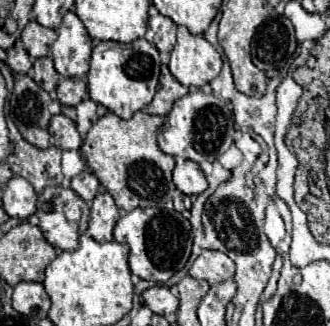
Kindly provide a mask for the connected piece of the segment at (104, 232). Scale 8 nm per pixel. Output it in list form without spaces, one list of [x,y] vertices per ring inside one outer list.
[[[99,193],[91,201],[91,219],[87,233],[95,241],[111,241],[117,219],[119,219],[119,207],[115,205],[113,197],[109,193]]]

